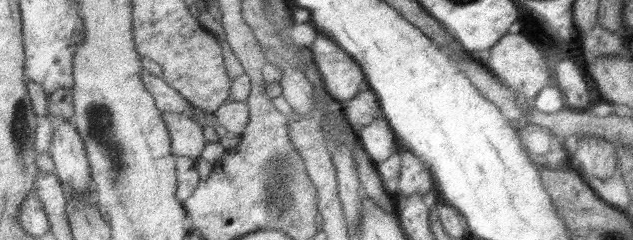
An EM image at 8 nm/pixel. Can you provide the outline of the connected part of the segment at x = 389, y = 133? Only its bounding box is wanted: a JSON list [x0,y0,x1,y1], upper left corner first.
[354,117,398,163]

